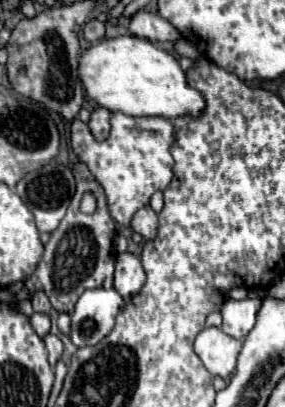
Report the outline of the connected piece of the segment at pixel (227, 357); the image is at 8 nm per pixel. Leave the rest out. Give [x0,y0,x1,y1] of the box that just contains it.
[195,328,241,378]

